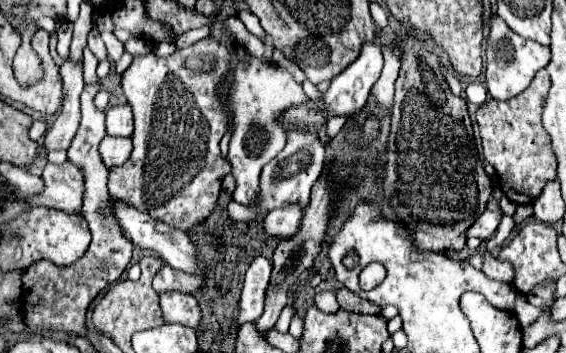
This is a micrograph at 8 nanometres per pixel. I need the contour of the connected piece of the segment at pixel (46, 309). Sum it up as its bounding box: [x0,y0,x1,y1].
[22,86,132,336]

